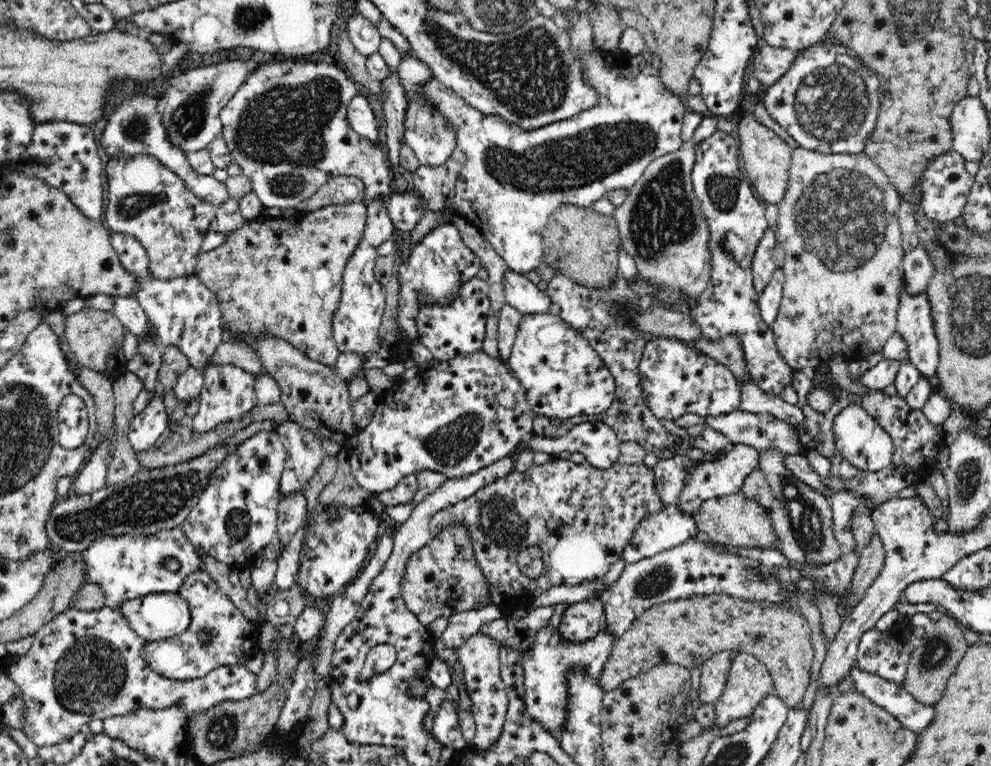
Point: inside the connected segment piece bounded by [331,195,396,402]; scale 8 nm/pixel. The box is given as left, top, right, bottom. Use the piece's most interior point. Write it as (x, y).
(356, 322)

